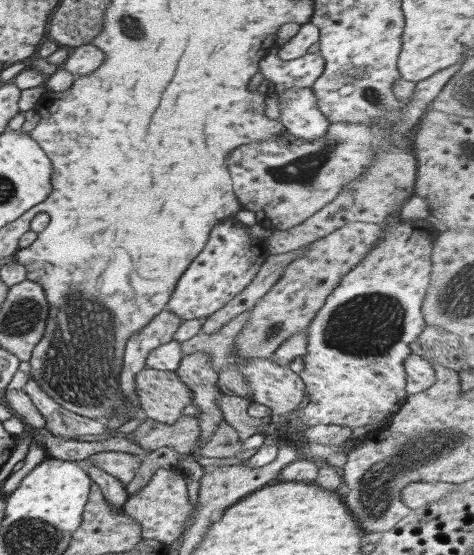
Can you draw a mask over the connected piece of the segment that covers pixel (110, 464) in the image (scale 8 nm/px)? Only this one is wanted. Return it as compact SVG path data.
M102 451L93 454L80 463L85 463L86 460L89 460L93 466L97 466L97 468L103 469L107 474L114 476L123 483L123 486L127 486L127 483L133 480L141 463L141 457L115 451Z

